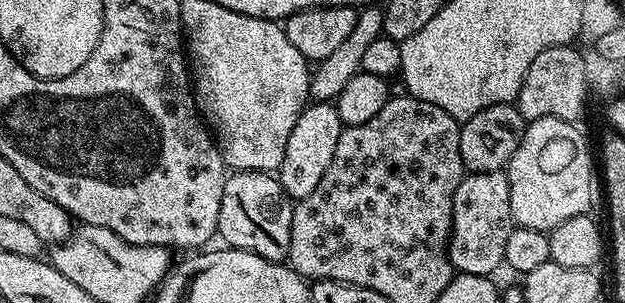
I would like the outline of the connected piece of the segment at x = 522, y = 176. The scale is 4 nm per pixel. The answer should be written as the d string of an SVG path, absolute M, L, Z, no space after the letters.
M540 118L526 125L525 133L507 167L511 188L511 216L516 225L548 232L563 224L563 220L571 220L571 216L589 214L597 198L599 202L599 170L595 165L595 154L589 151L584 136L577 128L574 123L558 118Z

